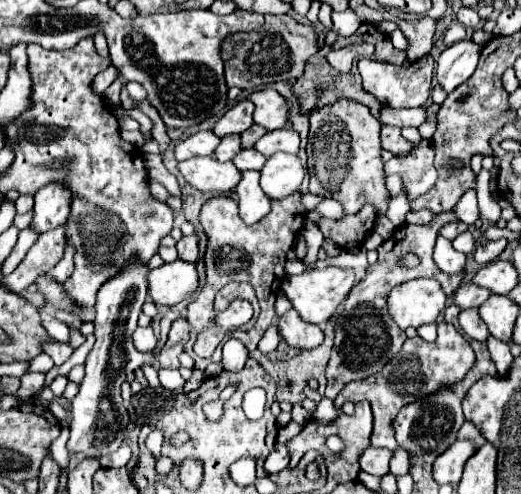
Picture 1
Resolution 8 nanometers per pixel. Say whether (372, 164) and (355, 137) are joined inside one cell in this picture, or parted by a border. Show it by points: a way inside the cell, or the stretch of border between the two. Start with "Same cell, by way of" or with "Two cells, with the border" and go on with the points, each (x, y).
Same cell, by way of (364, 168)

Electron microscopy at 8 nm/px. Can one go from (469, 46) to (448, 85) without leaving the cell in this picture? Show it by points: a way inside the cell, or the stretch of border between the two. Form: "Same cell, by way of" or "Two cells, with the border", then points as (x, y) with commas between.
Same cell, by way of (465, 57)

